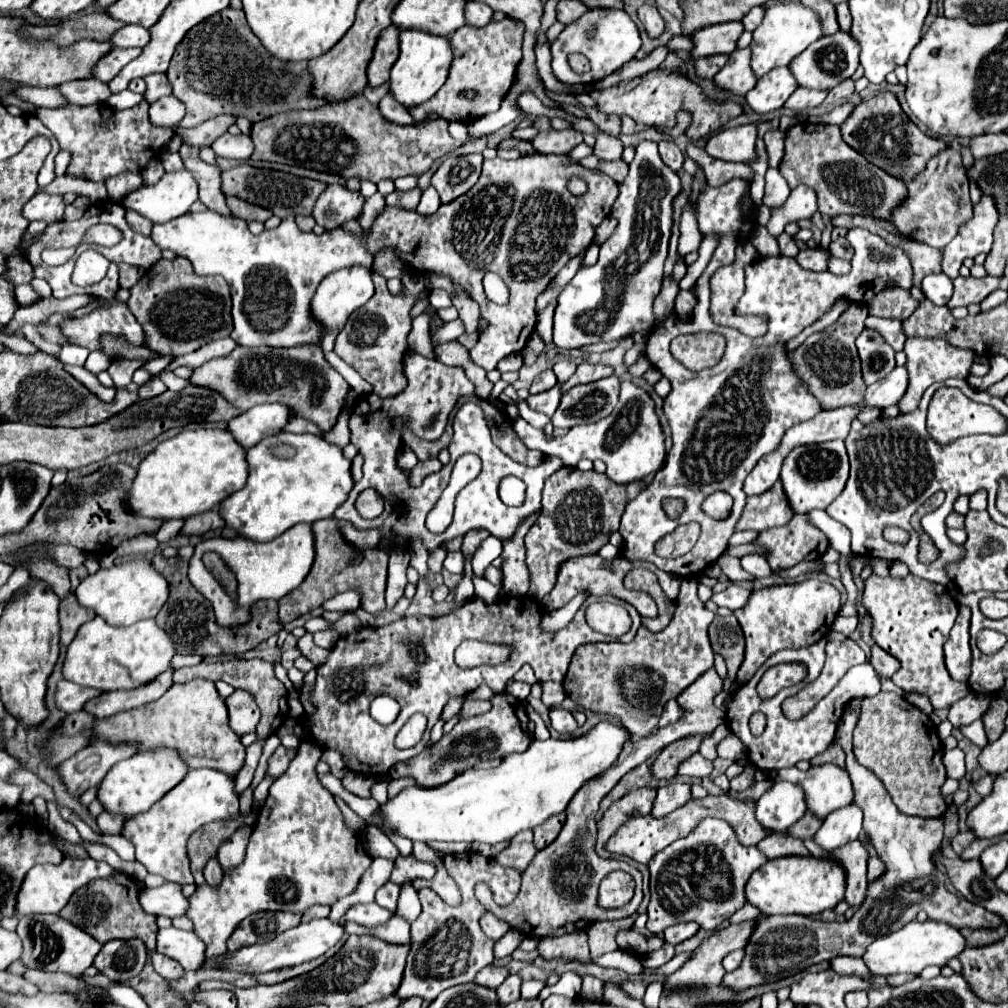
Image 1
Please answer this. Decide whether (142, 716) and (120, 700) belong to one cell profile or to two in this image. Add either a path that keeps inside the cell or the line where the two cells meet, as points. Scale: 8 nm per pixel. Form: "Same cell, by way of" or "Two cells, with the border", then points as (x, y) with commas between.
Two cells, with the border (96, 720), (106, 719), (117, 713), (158, 701), (174, 684)

